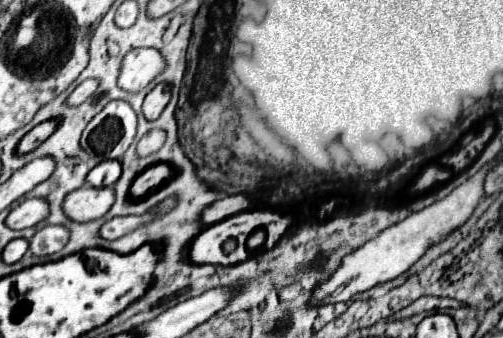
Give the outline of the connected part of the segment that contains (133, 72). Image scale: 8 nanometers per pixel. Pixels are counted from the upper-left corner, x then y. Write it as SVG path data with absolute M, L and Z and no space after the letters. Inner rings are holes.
M136 48L124 56L122 72L118 78L120 88L128 92L144 90L166 68L166 60L156 48Z

